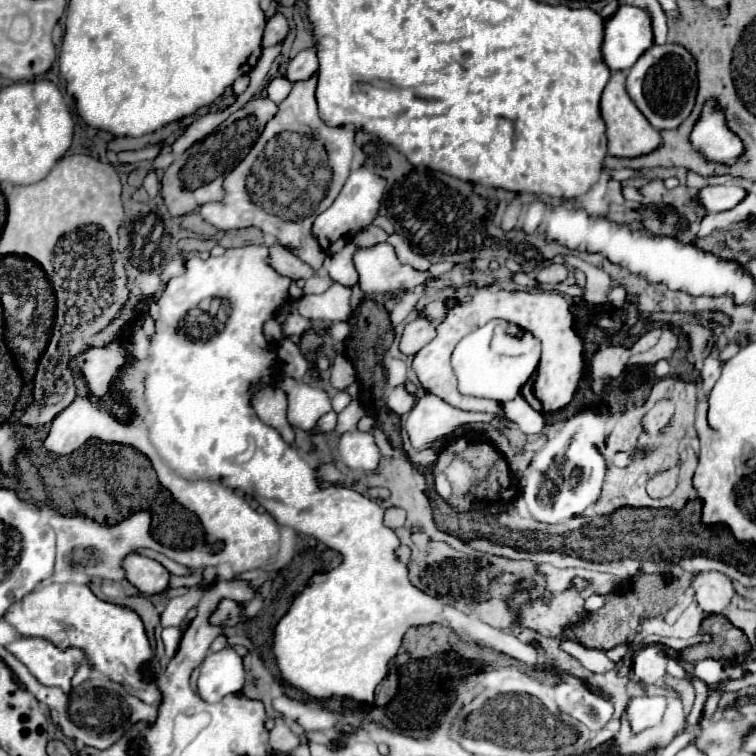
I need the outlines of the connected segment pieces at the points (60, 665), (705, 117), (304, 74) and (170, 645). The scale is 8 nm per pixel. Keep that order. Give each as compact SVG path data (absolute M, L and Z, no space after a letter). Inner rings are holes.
M18 638L4 646L10 654L14 654L42 684L46 686L60 686L64 692L70 690L70 680L76 668L84 662L84 654L80 650L56 650L52 642L44 642L42 638Z
M708 100L700 112L700 118L694 122L692 126L692 132L690 132L690 144L692 148L696 148L706 160L710 162L720 162L720 164L736 164L744 158L744 152L746 152L746 146L744 146L744 140L734 134L728 124L726 124L726 114L718 108L718 102L716 100Z
M316 46L300 52L286 70L286 78L296 84L296 82L306 82L310 76L318 70L318 58L316 58Z
M164 628L162 630L162 640L164 640L164 646L166 646L166 656L168 658L172 658L176 654L180 638L182 638L182 630L180 628Z

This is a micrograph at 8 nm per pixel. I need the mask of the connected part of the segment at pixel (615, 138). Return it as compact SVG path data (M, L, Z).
M612 72L600 100L600 112L606 122L606 134L608 134L608 154L618 158L636 158L642 154L648 154L660 146L660 132L650 126L650 122L636 110L636 104L628 98L626 92L626 72Z

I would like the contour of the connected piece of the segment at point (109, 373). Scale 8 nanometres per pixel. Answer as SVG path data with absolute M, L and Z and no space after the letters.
M112 340L100 348L88 348L76 358L78 370L88 382L92 394L104 394L104 390L108 390L108 382L116 378L124 362L126 352L118 340Z

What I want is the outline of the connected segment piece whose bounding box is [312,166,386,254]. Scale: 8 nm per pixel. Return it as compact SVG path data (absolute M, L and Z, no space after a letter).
M360 166L360 168L352 170L344 188L342 188L342 192L334 200L334 204L314 220L312 230L318 238L318 242L322 244L322 248L328 248L330 254L336 254L338 250L342 250L346 246L348 238L354 238L354 234L358 230L372 224L372 220L378 216L382 196L384 196L384 188L386 188L386 180L382 176L370 172L366 166Z

